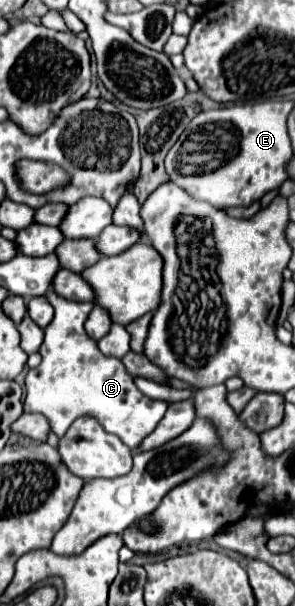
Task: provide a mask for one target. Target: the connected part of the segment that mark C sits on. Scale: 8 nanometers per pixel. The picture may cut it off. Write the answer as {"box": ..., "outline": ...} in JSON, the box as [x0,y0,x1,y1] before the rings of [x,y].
{"box":[24,293,168,451],"outline":[[[46,293],[46,297],[54,307],[54,319],[44,329],[44,343],[40,347],[42,363],[26,375],[24,411],[42,413],[50,421],[58,439],[64,437],[66,429],[78,415],[90,415],[108,433],[120,437],[120,441],[132,451],[138,449],[140,441],[150,435],[164,417],[168,405],[142,395],[122,361],[102,355],[94,339],[84,333],[84,321],[94,307],[92,303],[64,301],[56,293]]]}

